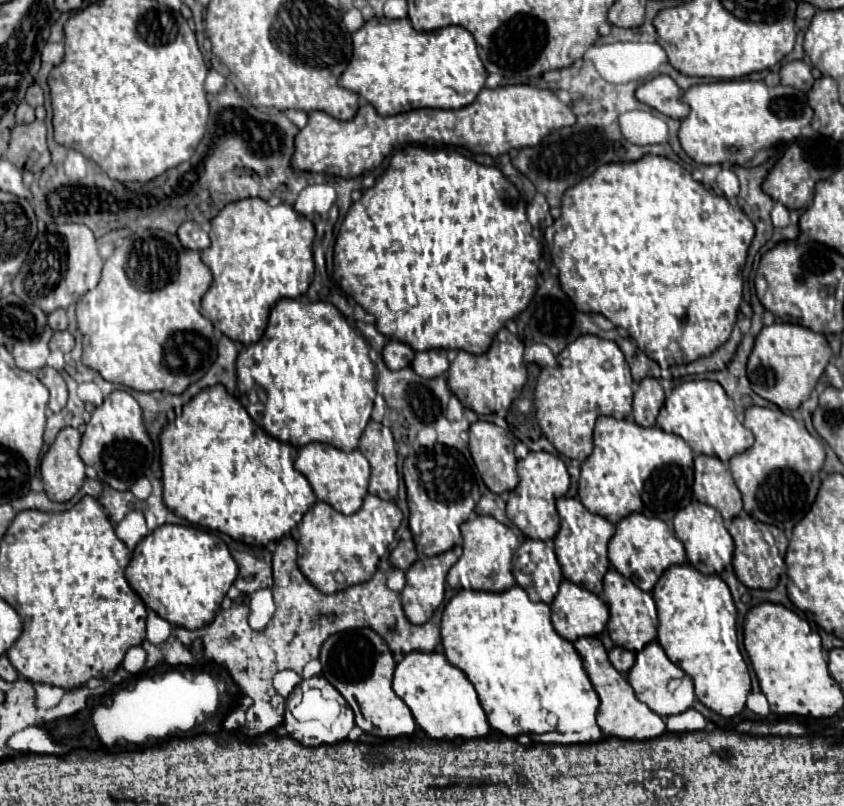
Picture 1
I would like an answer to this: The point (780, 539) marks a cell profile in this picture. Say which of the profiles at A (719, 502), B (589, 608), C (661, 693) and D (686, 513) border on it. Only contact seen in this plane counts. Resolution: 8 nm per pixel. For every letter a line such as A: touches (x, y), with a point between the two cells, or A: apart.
A: touches (734, 516)
B: apart
C: apart
D: touches (733, 542)

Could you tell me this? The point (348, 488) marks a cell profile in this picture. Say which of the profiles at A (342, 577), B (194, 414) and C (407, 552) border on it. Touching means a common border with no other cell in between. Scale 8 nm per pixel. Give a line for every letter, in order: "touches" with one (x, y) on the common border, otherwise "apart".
A: touches (342, 512)
B: touches (304, 475)
C: apart

